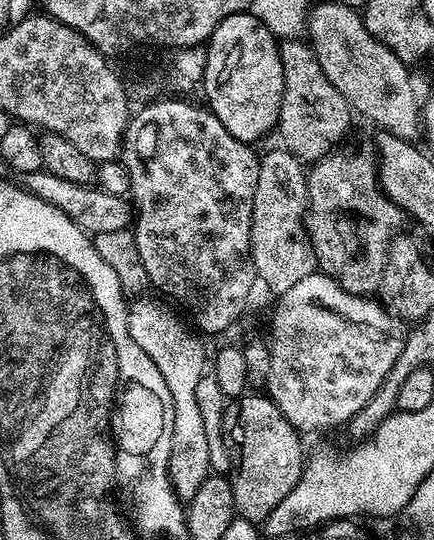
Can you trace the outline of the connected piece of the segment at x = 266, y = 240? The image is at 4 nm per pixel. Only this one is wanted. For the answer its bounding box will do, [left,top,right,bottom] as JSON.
[250,147,316,295]

